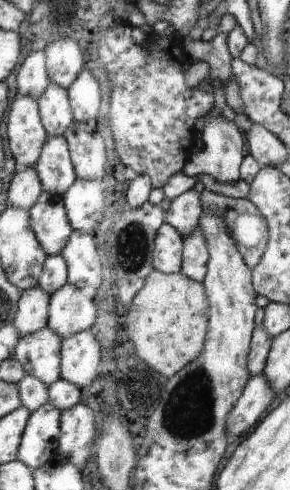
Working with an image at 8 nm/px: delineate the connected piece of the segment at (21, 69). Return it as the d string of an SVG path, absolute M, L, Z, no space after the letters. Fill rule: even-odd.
M44 51L30 52L18 67L16 74L18 96L32 96L38 101L38 98L44 94L44 90L50 84L46 59Z

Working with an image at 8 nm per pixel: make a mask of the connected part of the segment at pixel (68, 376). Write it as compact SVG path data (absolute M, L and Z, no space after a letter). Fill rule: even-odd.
M91 331L78 332L61 340L61 378L84 389L98 374L100 344Z

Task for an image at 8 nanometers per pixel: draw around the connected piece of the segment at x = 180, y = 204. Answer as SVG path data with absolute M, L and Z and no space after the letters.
M191 188L171 200L169 210L165 212L165 222L186 237L196 230L202 214L202 201L194 188Z

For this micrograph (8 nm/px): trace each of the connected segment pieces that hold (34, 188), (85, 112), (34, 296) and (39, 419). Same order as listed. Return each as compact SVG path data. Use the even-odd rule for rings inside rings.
M18 167L8 186L7 207L28 212L42 194L41 180L33 167Z
M89 69L78 74L67 90L73 117L76 122L90 126L102 111L102 95L98 77Z
M40 286L21 292L13 320L20 336L34 334L48 326L49 299L48 292L44 292Z
M52 402L30 414L19 444L18 461L32 470L49 462L50 455L58 448L60 416L60 410Z

